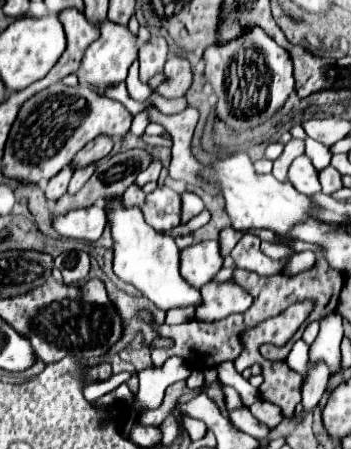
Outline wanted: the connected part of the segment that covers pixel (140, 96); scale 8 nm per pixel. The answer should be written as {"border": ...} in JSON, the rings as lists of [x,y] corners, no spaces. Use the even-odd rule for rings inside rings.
{"border":[[[137,60],[129,68],[129,76],[127,76],[125,84],[127,84],[129,96],[133,96],[137,102],[147,102],[147,98],[153,94],[151,86],[147,86],[147,84],[143,84],[139,80],[139,64],[137,64]]]}

